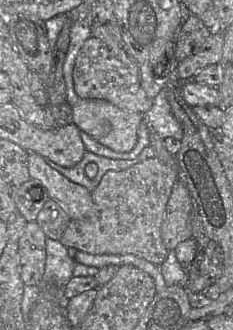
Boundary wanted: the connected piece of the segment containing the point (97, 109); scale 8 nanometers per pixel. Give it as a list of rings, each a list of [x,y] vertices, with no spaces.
[[[79,99],[73,106],[73,124],[100,144],[115,152],[129,152],[137,143],[137,132],[144,115],[126,112],[102,99]]]

